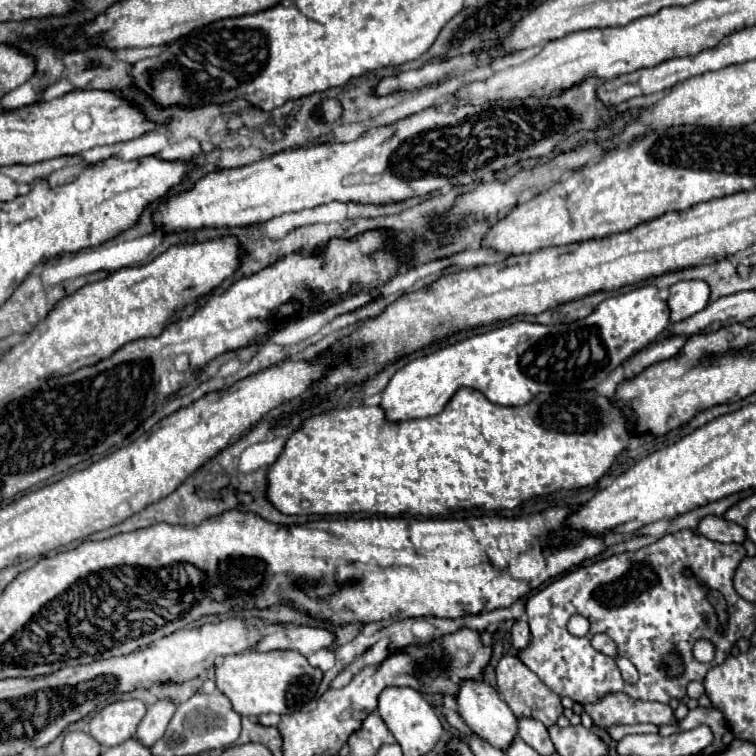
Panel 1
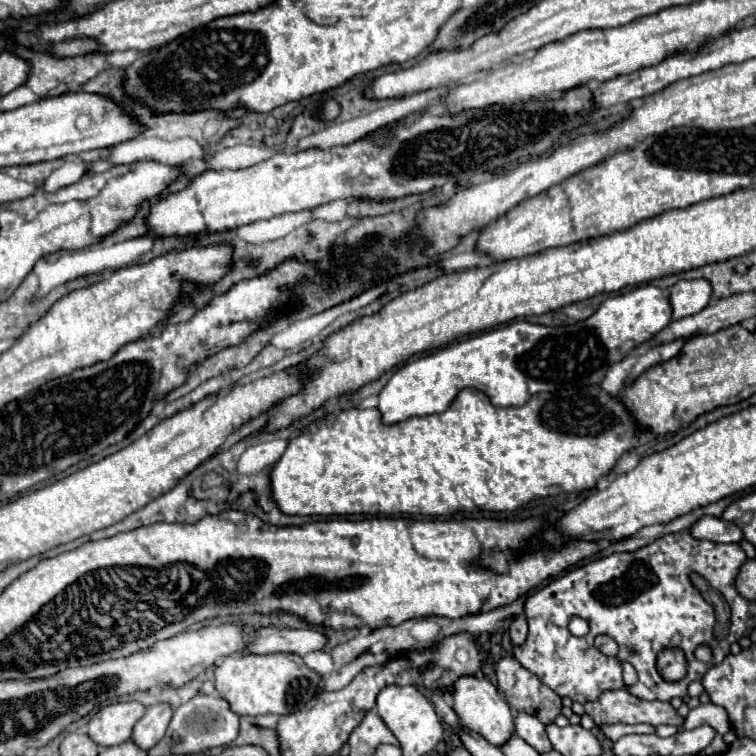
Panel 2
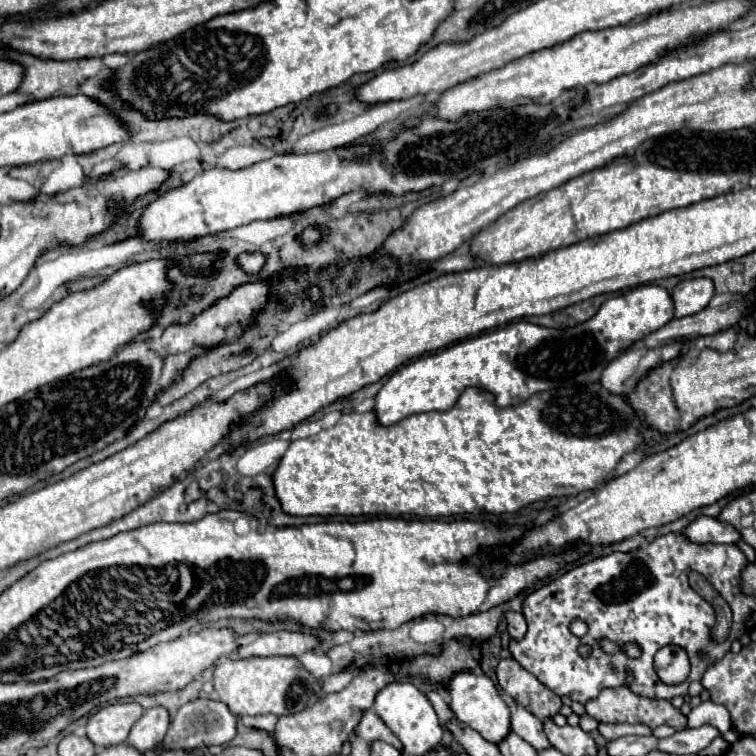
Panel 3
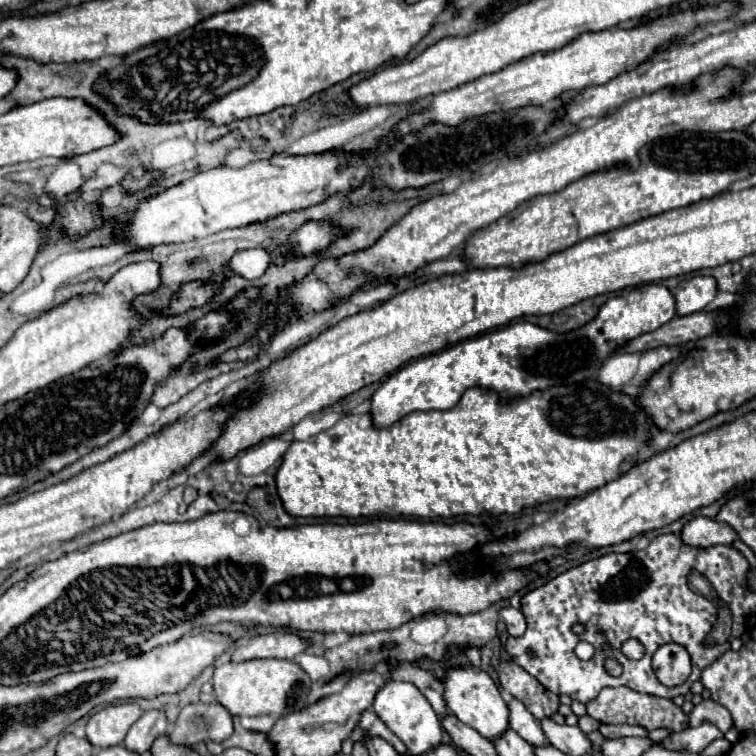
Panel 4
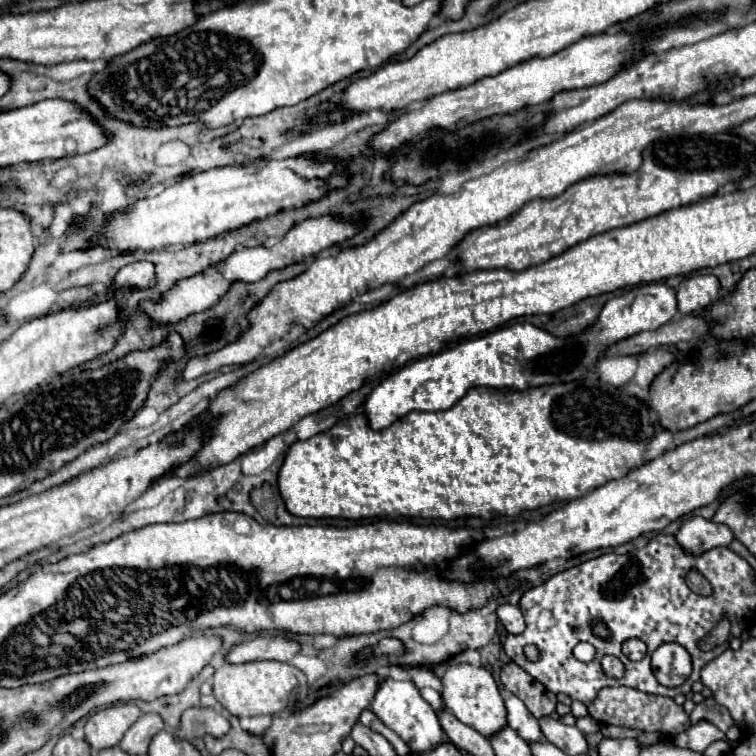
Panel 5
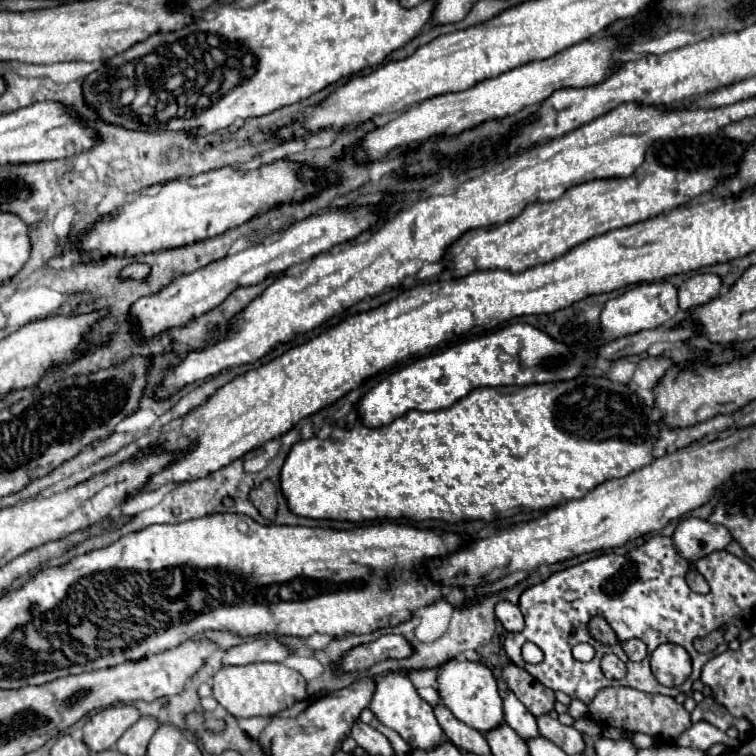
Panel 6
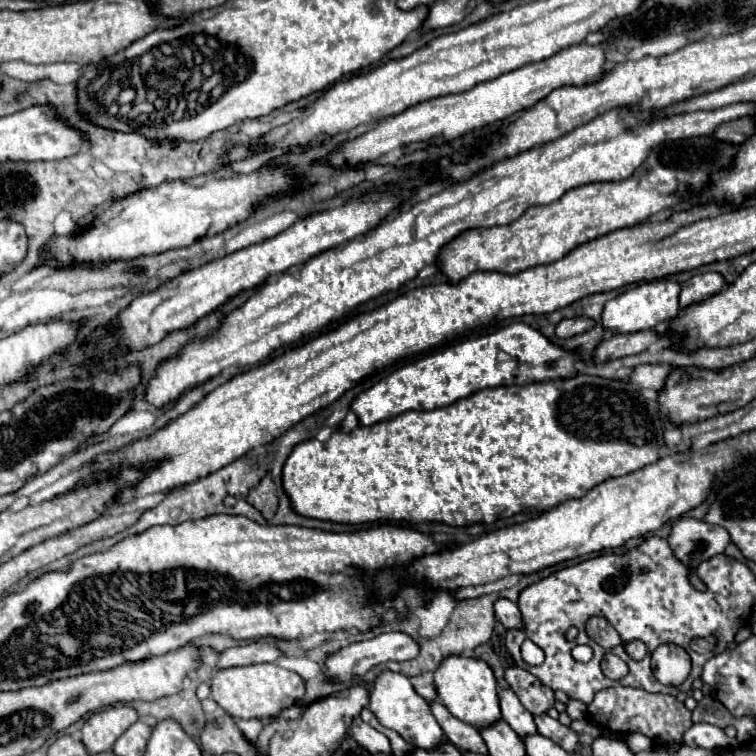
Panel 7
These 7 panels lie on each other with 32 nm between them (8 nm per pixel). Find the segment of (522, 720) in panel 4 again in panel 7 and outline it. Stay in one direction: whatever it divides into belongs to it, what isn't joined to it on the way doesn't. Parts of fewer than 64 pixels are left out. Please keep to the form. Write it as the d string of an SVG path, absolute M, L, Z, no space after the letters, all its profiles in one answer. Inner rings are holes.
M510 688L500 690L500 692L498 692L498 700L500 700L500 710L502 710L502 720L508 722L508 726L510 726L518 736L536 734L534 716L520 704L518 696L516 696Z

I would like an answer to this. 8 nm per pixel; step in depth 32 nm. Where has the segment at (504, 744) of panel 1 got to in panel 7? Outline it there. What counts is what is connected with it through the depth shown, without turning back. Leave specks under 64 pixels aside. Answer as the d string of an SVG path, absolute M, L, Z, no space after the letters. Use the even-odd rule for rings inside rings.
M450 654L442 658L438 668L434 670L434 686L438 692L438 700L452 712L452 716L460 718L466 724L482 728L494 724L500 718L500 704L496 694L498 686L496 686L494 672L480 658L458 656L458 654Z

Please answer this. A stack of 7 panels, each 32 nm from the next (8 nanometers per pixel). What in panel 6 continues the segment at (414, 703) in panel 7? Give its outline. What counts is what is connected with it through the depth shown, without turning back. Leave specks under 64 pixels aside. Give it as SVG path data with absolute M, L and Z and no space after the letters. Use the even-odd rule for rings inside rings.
M392 672L378 676L374 696L370 702L370 710L376 714L376 718L384 726L396 730L414 750L432 750L442 740L442 728L436 722L432 706L418 696L418 692L412 686L412 682L408 680L408 676L400 676L400 674L392 674Z

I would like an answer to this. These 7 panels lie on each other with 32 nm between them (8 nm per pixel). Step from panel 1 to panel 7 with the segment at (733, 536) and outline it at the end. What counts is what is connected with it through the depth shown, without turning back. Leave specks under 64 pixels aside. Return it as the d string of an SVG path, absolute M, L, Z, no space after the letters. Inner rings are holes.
M678 518L672 522L672 530L666 540L676 560L690 570L694 570L700 562L722 554L730 544L730 536L722 526L706 524L694 518Z

